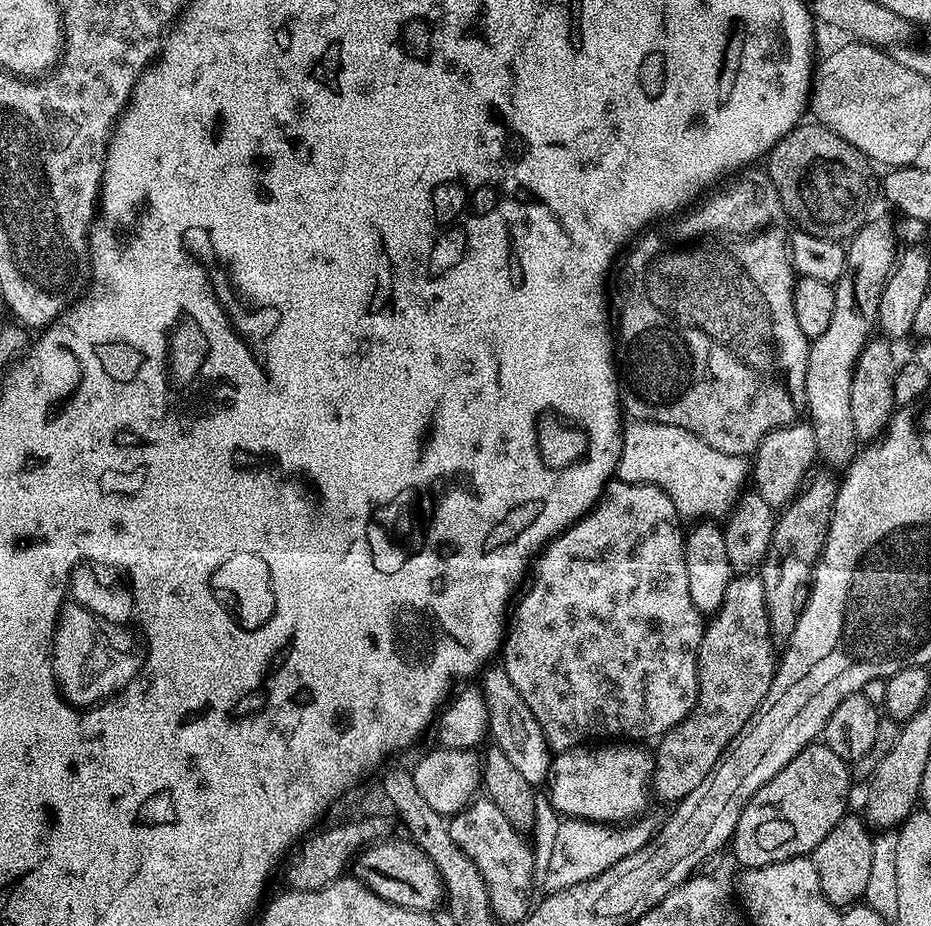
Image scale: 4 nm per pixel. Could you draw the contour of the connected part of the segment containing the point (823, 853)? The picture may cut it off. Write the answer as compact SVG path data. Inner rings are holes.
M845 815L844 819L839 820L834 830L830 830L830 834L826 834L826 838L822 838L822 842L818 842L818 846L810 854L811 862L818 870L822 892L835 908L841 910L863 901L866 878L870 874L870 854L874 836L869 825L861 817L860 821L852 815Z

